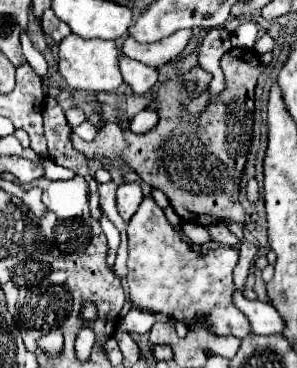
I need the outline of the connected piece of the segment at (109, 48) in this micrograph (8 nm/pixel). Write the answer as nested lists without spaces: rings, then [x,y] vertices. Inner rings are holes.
[[[69,34],[59,42],[59,74],[75,90],[87,92],[111,92],[123,84],[117,68],[119,48],[111,40],[85,40],[77,34]]]

